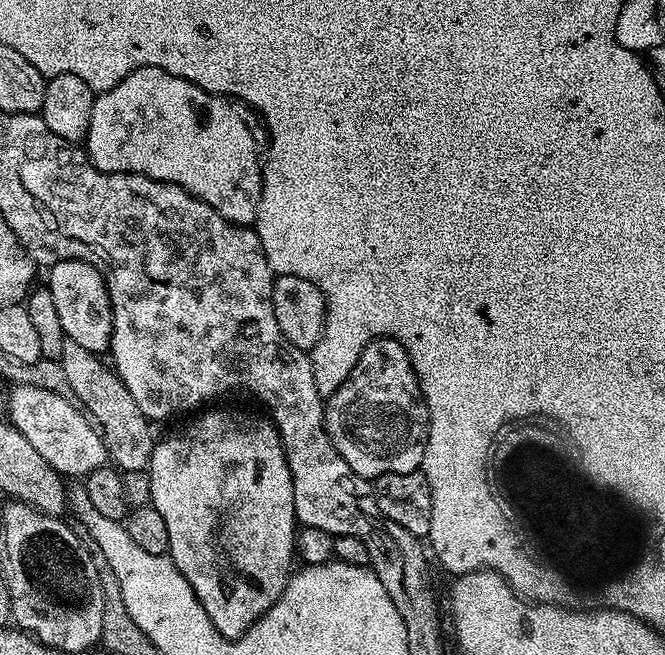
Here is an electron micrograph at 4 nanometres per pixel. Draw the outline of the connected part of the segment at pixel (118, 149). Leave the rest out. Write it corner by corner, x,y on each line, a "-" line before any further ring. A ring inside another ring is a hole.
146,66
122,78
118,86
97,95
94,110
90,114
86,155
92,161
92,165
103,172
133,172
139,176
159,174
158,178
162,182
179,184
182,190
206,202
214,210
218,210
218,214
222,214
222,218
226,218
230,223
252,226
258,218
260,195
264,185
264,162
269,144
270,137
263,119
243,100
231,96
215,96
213,92
197,89
196,84
186,78
175,76
161,68
-
192,92
196,92
201,103
200,108
170,108
166,103
166,96
186,96
-
212,112
224,112
224,116
232,116
226,112
244,112
240,114
244,116
244,128
246,128
246,132
242,134
246,134
246,140
250,140
252,146
248,146
246,142
246,146
236,148
238,140
230,140
228,144
224,142
220,146
220,154
216,160
208,158
206,124
216,124
216,114

